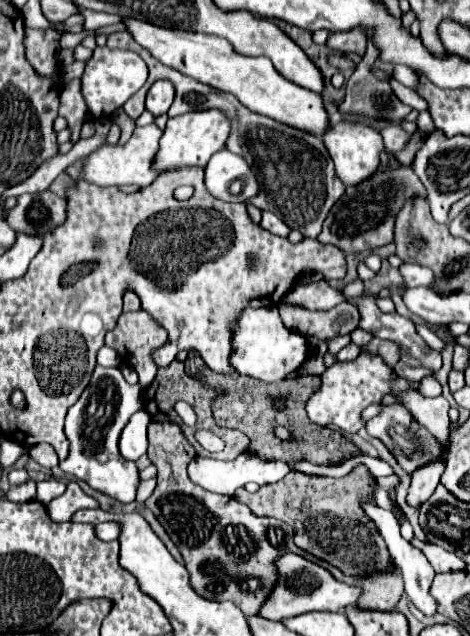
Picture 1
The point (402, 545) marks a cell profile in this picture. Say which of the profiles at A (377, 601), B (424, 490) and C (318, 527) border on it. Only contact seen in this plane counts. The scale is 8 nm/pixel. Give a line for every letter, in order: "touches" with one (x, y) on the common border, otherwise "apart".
A: touches (401, 575)
B: apart
C: touches (375, 527)

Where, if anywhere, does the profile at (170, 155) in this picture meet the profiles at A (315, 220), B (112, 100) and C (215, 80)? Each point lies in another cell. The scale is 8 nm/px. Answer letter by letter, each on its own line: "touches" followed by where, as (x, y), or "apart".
A: touches (209, 109)
B: apart
C: apart

